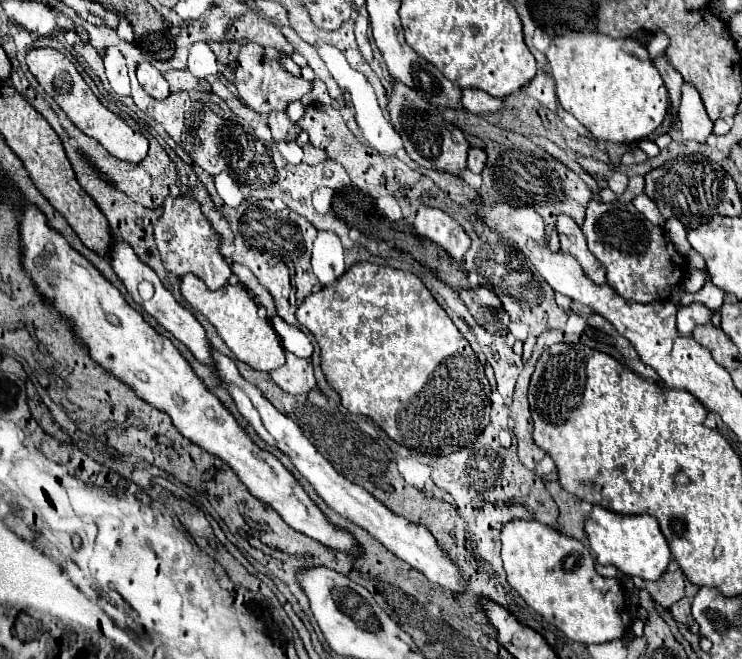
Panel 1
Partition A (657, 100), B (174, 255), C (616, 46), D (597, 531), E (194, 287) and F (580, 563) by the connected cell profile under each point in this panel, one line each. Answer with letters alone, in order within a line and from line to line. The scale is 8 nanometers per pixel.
A C
B
D
E
F

